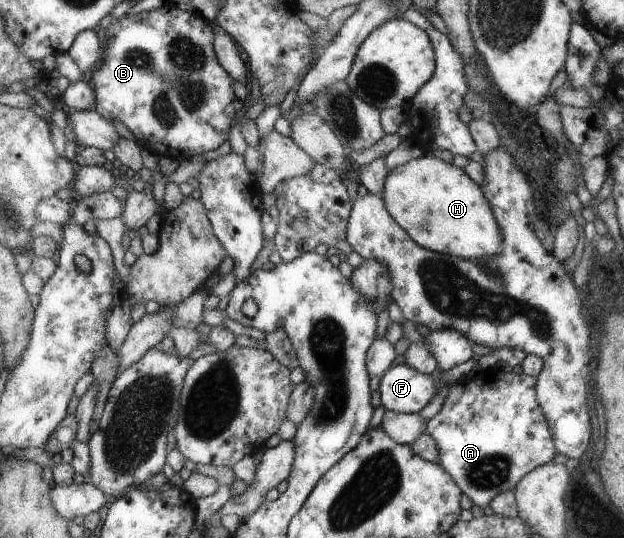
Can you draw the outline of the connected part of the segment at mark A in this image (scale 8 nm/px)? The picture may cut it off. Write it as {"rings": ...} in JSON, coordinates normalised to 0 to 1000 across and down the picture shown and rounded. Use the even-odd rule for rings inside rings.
{"rings":[[[790,682],[764,691],[752,704],[739,701],[718,723],[705,764],[681,786],[681,803],[696,816],[702,838],[700,861],[766,942],[776,944],[798,916],[821,911],[848,875],[878,861],[893,846],[893,835],[885,827],[888,816],[881,790],[862,753],[859,712],[857,701],[829,688],[804,704],[801,688]]]}

